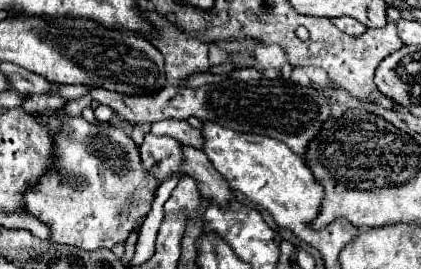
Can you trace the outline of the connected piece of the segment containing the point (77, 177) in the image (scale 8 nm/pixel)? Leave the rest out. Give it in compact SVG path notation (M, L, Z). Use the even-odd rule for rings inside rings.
M64 109L58 111L40 111L36 113L40 121L48 127L52 137L52 163L48 171L42 175L40 183L26 189L24 207L30 215L40 219L50 229L50 241L82 247L84 251L94 249L112 249L116 243L126 243L132 231L140 231L146 215L152 209L152 201L160 187L158 179L154 179L144 167L140 159L140 149L132 141L132 137L112 123L88 123L84 117L70 117Z

